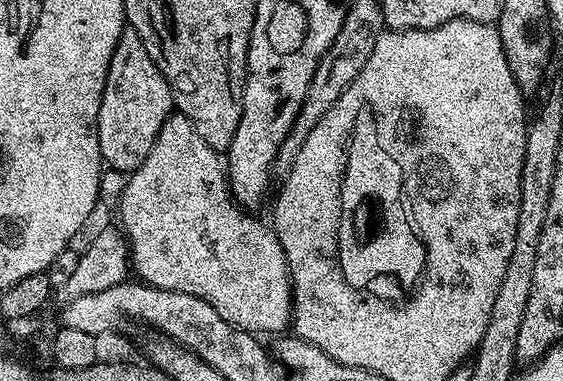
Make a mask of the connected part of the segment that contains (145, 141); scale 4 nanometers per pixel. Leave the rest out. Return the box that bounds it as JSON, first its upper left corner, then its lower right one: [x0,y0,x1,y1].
[97,29,174,171]

